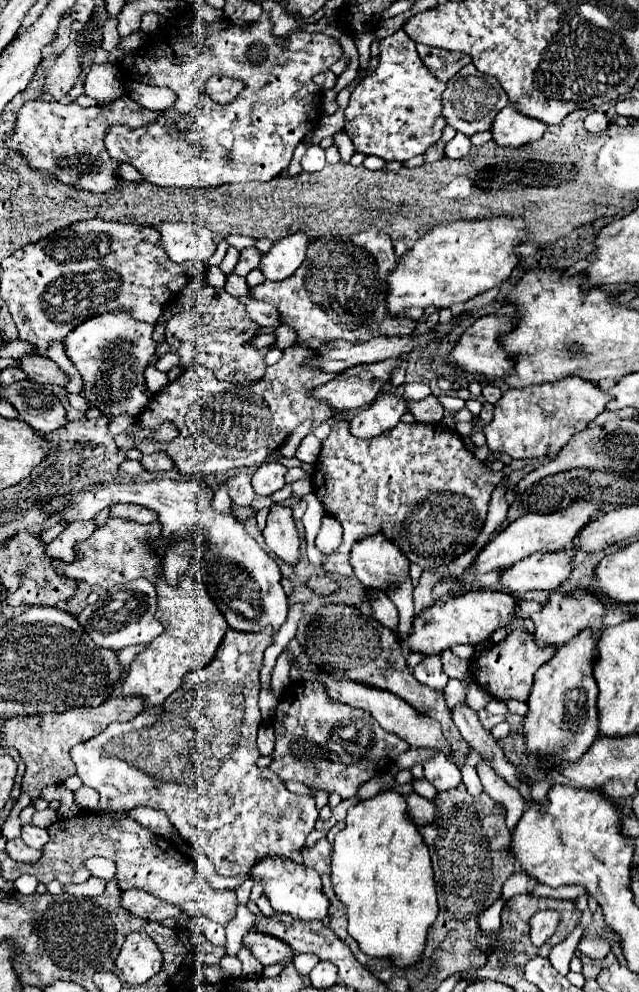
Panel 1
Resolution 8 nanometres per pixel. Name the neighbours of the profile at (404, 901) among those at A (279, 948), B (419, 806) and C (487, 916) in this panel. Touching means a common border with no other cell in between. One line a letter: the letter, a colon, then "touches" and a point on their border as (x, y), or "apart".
A: apart
B: touches (408, 812)
C: apart

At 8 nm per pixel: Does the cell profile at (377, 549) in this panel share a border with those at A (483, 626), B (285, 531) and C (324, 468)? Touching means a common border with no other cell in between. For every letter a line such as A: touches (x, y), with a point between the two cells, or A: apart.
A: touches (411, 628)
B: apart
C: touches (387, 537)

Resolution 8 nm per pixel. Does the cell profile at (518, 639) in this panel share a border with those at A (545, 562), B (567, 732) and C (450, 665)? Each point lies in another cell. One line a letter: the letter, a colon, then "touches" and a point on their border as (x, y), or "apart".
A: apart
B: touches (536, 672)
C: touches (470, 669)

